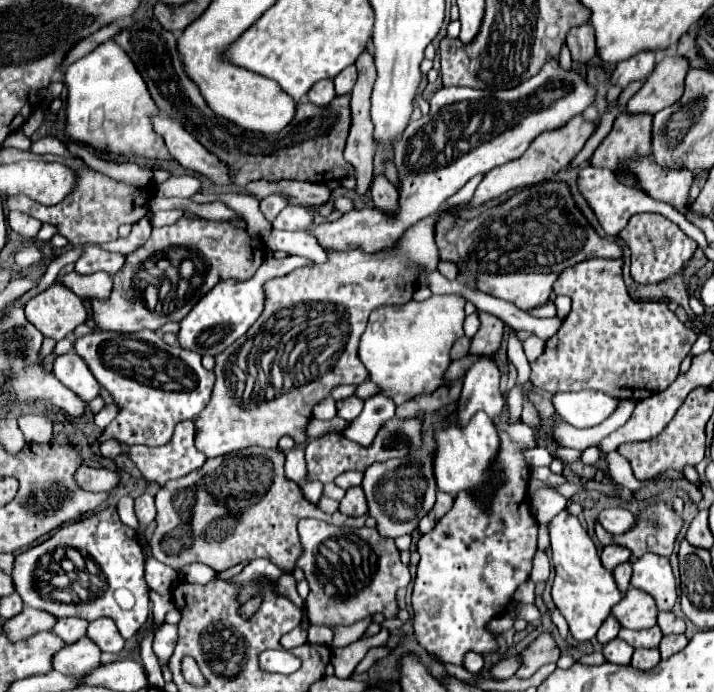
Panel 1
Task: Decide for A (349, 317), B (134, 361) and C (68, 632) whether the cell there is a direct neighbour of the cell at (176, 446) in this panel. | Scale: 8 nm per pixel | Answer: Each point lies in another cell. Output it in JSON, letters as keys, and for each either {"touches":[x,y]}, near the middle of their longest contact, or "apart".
{"A":{"touches":[195,443]},"B":{"touches":[165,443]},"C":"apart"}

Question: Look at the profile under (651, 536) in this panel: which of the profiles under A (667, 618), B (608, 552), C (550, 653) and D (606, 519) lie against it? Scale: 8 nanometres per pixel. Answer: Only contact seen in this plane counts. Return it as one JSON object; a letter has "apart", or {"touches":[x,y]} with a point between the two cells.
{"A":"apart","B":{"touches":[624,547]},"C":"apart","D":{"touches":[615,533]}}

